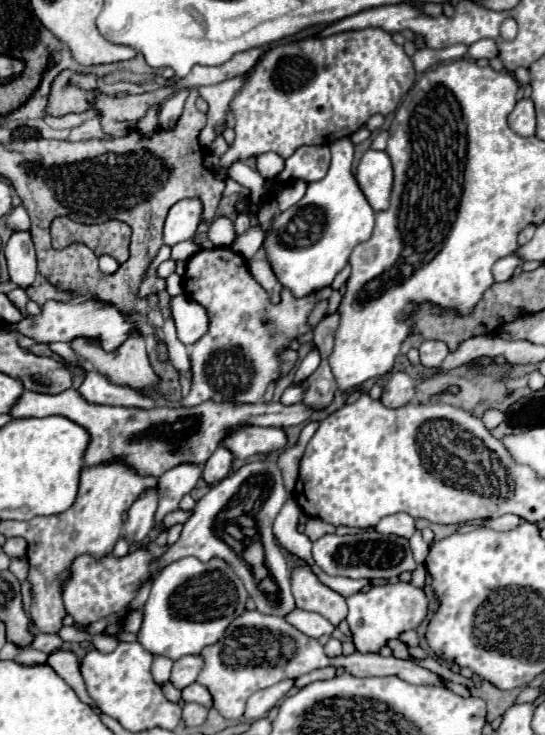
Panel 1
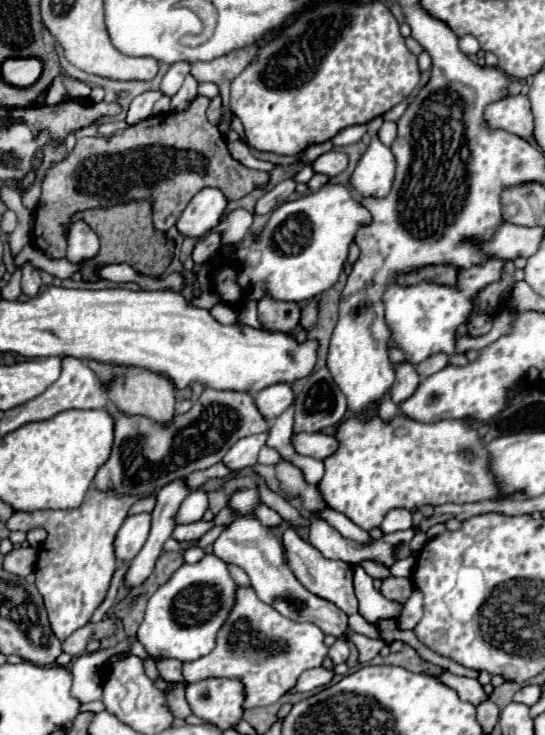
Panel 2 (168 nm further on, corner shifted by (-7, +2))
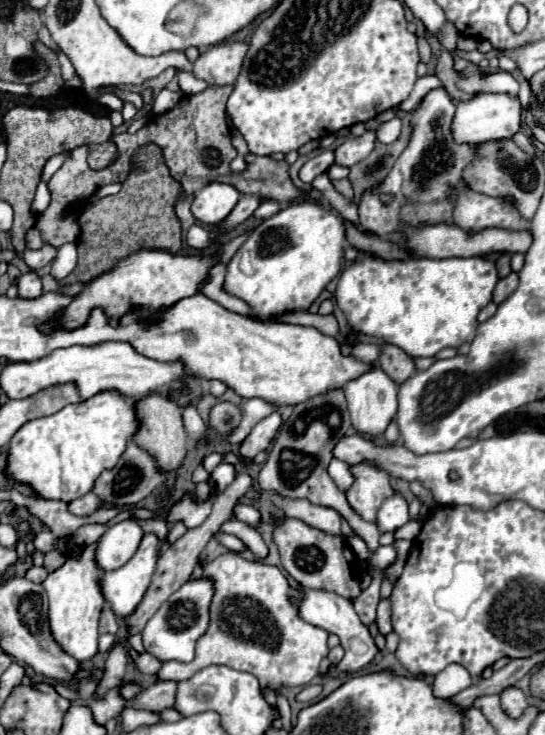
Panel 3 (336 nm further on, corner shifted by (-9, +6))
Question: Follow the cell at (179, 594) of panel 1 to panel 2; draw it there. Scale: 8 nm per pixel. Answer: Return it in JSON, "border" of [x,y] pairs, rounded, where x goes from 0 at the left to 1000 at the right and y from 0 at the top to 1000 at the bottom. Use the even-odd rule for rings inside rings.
{"border":[[[376,755],[358,769],[336,766],[321,782],[273,815],[266,842],[251,859],[251,872],[281,897],[369,897],[394,880],[398,859],[431,820],[431,799],[435,793],[417,777],[417,769],[394,755]]]}

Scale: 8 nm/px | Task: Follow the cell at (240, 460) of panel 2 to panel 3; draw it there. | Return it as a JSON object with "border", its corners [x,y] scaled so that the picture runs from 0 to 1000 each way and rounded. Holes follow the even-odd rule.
{"border":[[[497,562],[494,567],[479,570],[461,584],[461,589],[450,595],[450,600],[439,605],[442,622],[464,624],[472,616],[486,614],[497,605],[497,600],[501,600],[501,595],[505,595],[512,581],[516,581],[516,565],[512,562]]]}

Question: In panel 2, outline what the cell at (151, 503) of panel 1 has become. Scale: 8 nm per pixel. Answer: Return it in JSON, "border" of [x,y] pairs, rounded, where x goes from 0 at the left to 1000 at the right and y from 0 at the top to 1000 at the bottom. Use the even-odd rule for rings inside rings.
{"border":[[[255,698],[255,701],[237,701],[218,725],[211,728],[211,758],[218,766],[237,766],[262,744],[262,739],[270,736],[277,720],[277,701],[273,698]]]}

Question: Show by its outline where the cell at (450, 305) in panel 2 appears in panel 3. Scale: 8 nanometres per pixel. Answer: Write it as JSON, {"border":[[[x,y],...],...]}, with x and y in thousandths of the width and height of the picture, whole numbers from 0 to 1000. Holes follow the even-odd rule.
{"border":[[[670,347],[629,369],[615,404],[648,450],[662,450],[666,456],[695,459],[706,467],[728,469],[754,486],[794,486],[817,472],[846,472],[850,467],[868,464],[875,450],[875,426],[901,410],[912,382],[908,355],[890,350],[699,355],[684,347]]]}

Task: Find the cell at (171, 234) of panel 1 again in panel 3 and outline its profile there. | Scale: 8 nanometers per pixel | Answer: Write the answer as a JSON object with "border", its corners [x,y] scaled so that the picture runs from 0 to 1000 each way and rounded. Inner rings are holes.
{"border":[[[383,249],[354,268],[350,290],[358,290],[358,298],[372,306],[398,306],[409,301],[424,284],[439,273],[439,260],[413,249]]]}

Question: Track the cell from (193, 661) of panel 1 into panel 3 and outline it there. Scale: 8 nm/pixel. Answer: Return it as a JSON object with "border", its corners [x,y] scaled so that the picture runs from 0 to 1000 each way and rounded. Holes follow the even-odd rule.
{"border":[[[262,888],[255,891],[255,897],[248,899],[248,907],[259,913],[259,916],[270,916],[270,918],[288,918],[288,910],[295,910],[295,899],[273,888]]]}

